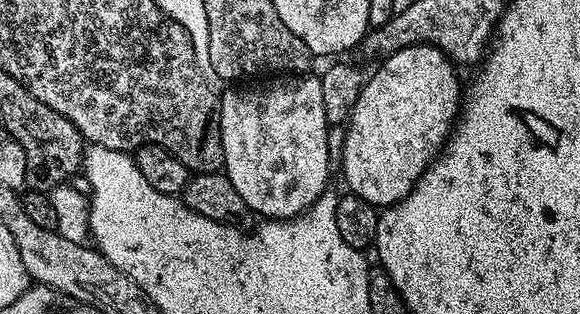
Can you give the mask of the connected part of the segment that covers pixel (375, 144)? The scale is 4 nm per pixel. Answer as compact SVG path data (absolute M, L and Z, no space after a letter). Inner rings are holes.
M421 44L419 46L407 46L398 52L389 54L387 58L379 63L380 66L373 74L367 75L362 92L358 96L358 104L354 104L354 112L350 121L347 123L344 134L344 155L341 156L340 162L344 165L344 178L348 181L347 189L356 194L362 200L366 200L370 205L377 208L393 206L400 202L414 188L414 184L426 172L426 168L432 165L436 155L444 149L444 143L448 141L448 136L452 132L452 127L460 113L462 105L462 81L456 75L457 67L450 61L437 46Z

